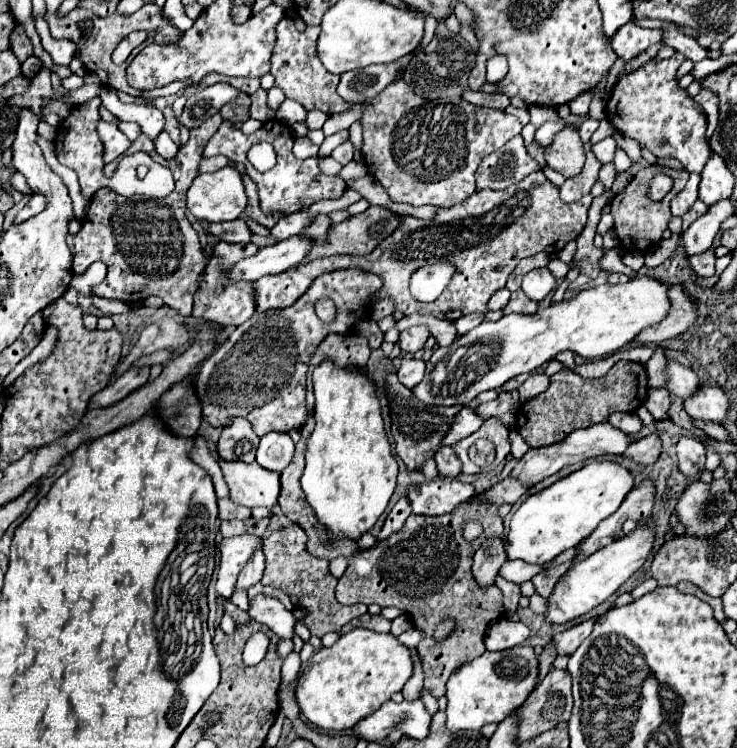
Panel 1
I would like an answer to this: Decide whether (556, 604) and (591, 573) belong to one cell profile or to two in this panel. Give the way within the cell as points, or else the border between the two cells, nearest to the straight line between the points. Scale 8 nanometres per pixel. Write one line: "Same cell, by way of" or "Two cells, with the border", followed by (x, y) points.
Same cell, by way of (578, 596)

